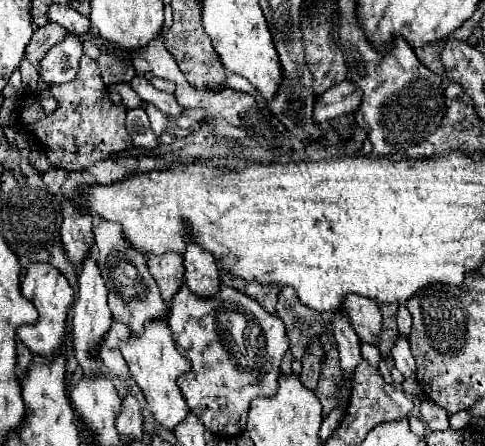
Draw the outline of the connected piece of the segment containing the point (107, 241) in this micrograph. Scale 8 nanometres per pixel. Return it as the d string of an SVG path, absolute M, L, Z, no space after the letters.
M102 219L94 227L94 243L98 247L98 267L110 291L108 305L114 319L124 321L132 333L142 333L144 321L168 315L168 305L162 301L156 281L150 277L146 269L146 257L142 255L142 251L138 253L138 249L132 247L122 235L124 231L118 223L110 223Z

